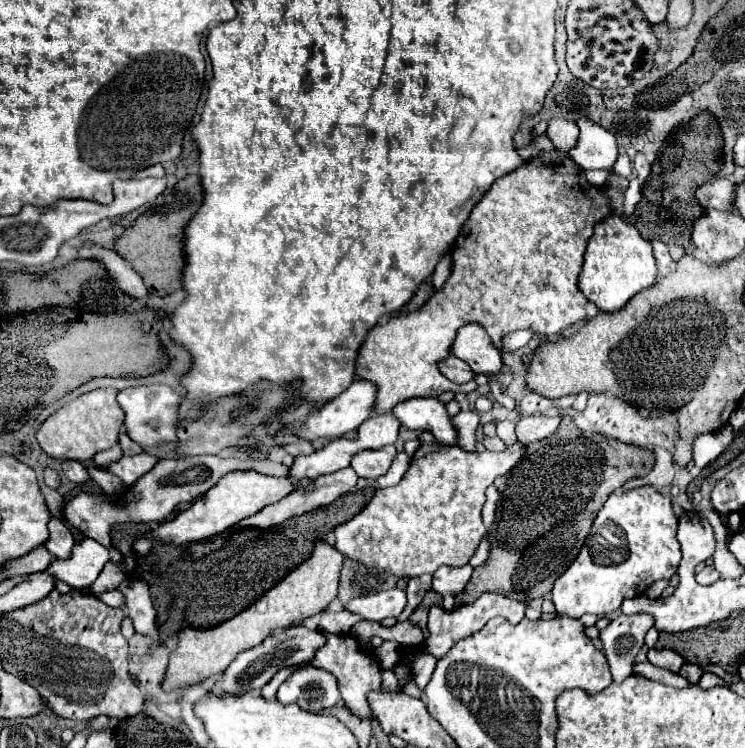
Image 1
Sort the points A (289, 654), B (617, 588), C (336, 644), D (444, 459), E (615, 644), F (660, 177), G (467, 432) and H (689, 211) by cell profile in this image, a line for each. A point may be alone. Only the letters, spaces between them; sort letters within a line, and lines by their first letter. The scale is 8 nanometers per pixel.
A
B
C
D
E
F H
G

